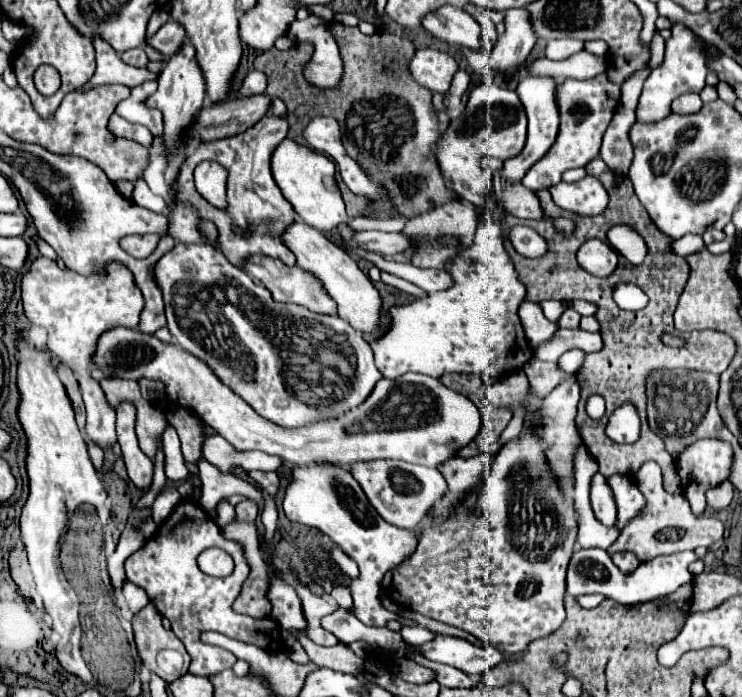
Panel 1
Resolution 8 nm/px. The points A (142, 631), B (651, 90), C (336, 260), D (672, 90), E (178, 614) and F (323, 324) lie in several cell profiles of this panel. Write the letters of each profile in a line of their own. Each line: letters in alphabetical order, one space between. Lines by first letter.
A
B D
C
E
F

